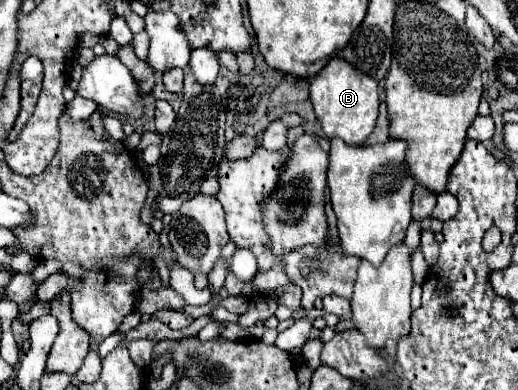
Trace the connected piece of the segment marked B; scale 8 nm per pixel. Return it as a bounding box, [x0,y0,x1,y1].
[310,58,378,144]

